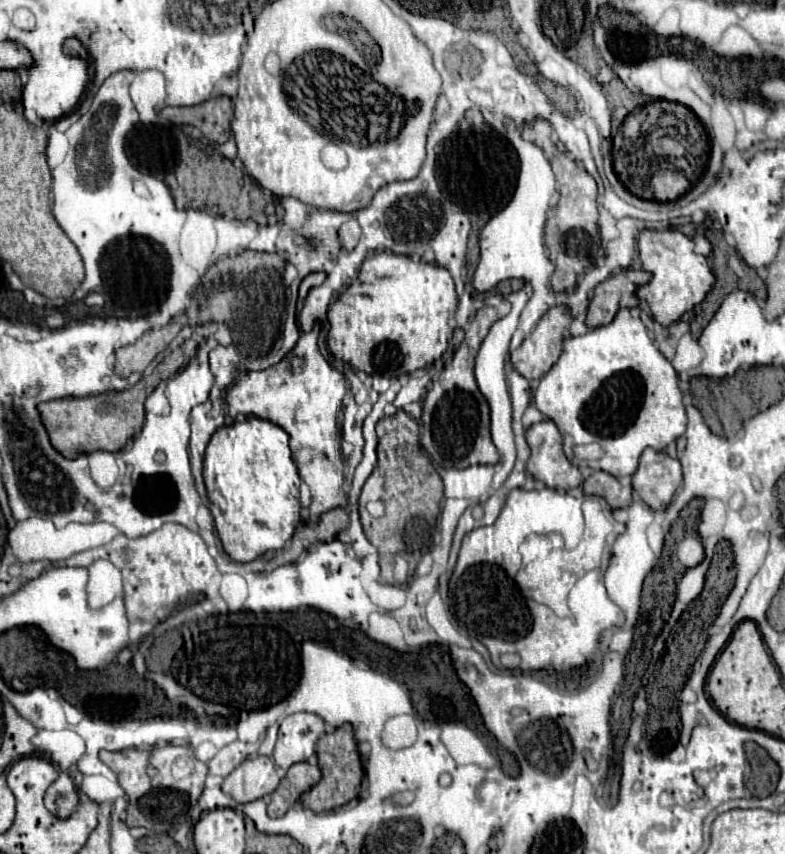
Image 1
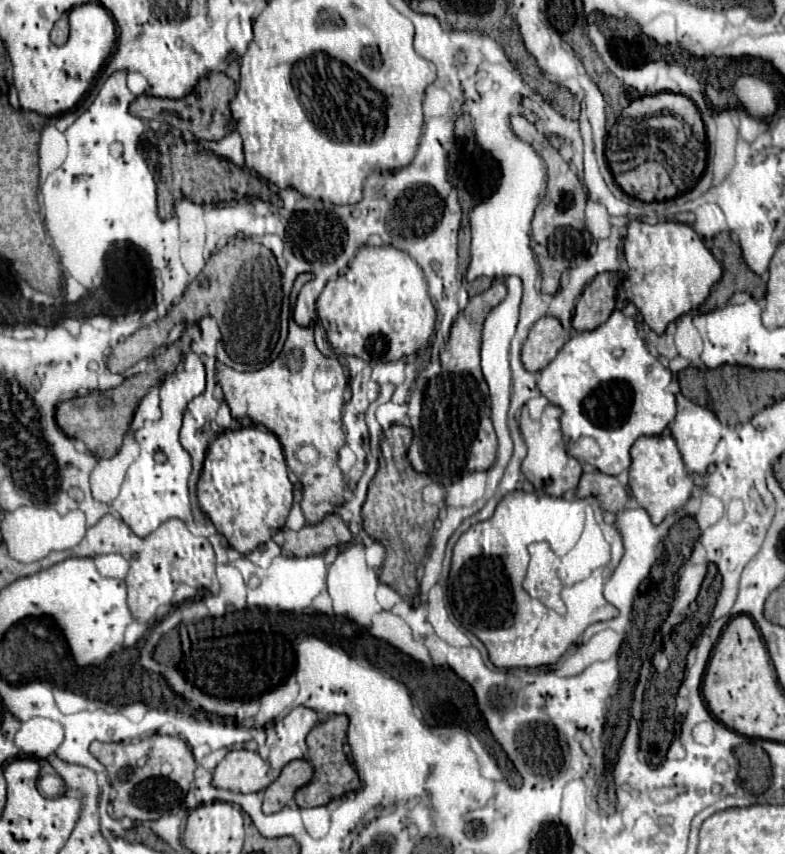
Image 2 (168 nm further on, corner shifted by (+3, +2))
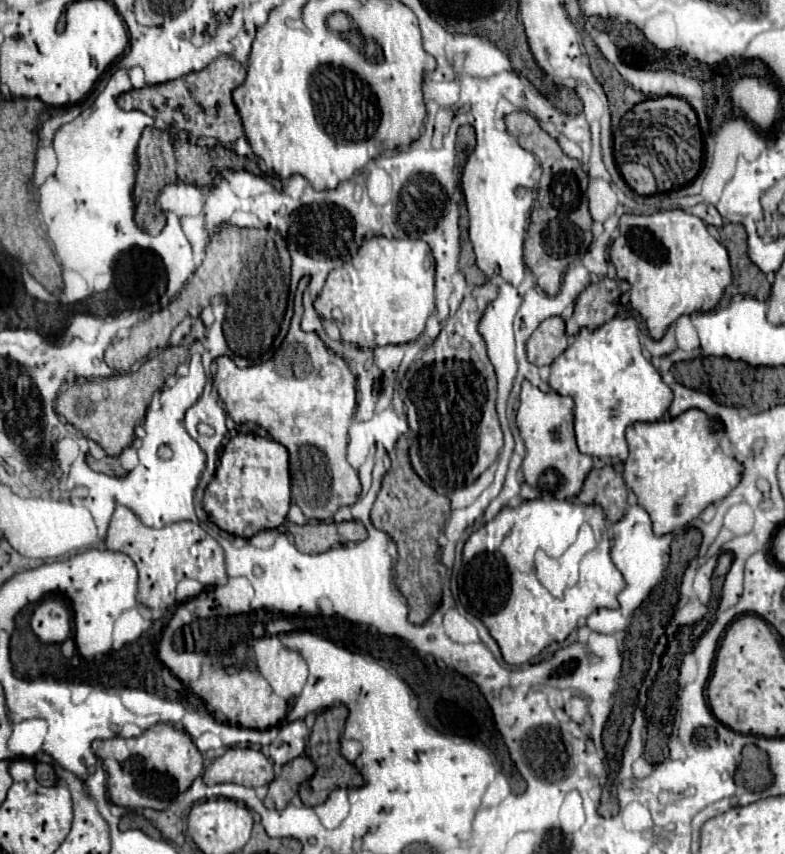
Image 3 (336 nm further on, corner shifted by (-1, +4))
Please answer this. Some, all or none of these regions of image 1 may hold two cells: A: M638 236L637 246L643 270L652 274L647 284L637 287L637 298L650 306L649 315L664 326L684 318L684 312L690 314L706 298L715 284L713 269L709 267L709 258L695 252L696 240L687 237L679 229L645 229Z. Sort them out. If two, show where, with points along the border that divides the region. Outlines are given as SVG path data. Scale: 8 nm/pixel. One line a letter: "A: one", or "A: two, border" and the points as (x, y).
A: one

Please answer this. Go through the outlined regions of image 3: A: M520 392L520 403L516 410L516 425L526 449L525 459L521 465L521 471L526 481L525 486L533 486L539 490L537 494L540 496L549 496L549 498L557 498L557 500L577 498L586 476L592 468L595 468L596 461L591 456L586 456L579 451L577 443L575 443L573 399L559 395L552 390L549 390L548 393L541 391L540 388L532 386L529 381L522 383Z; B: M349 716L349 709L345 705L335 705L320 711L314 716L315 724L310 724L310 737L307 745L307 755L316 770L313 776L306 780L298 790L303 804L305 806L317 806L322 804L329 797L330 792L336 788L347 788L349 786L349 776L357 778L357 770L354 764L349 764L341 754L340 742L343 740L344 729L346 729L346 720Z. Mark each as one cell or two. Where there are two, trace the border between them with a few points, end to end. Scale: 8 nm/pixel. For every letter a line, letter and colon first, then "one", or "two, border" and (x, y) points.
A: one
B: one

